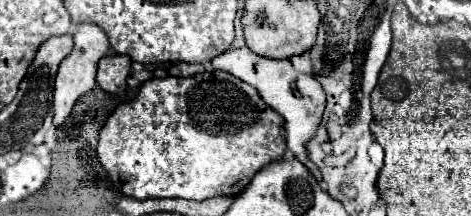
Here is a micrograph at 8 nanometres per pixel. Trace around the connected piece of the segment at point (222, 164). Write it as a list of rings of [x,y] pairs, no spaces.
[[[213,70],[213,72],[203,72],[197,74],[195,78],[175,78],[175,76],[167,76],[167,78],[153,78],[141,84],[139,94],[131,100],[121,104],[105,122],[105,126],[99,132],[99,146],[97,146],[97,156],[101,166],[107,170],[109,178],[115,182],[117,190],[123,196],[131,196],[137,200],[147,200],[147,198],[191,198],[191,200],[207,200],[207,198],[217,198],[217,196],[237,196],[245,190],[245,186],[251,182],[251,178],[265,168],[271,162],[277,162],[283,158],[285,154],[285,138],[281,136],[283,130],[283,116],[279,116],[277,112],[273,112],[263,98],[259,96],[259,92],[245,84],[243,80],[231,76],[229,72],[221,72],[221,70]]]

